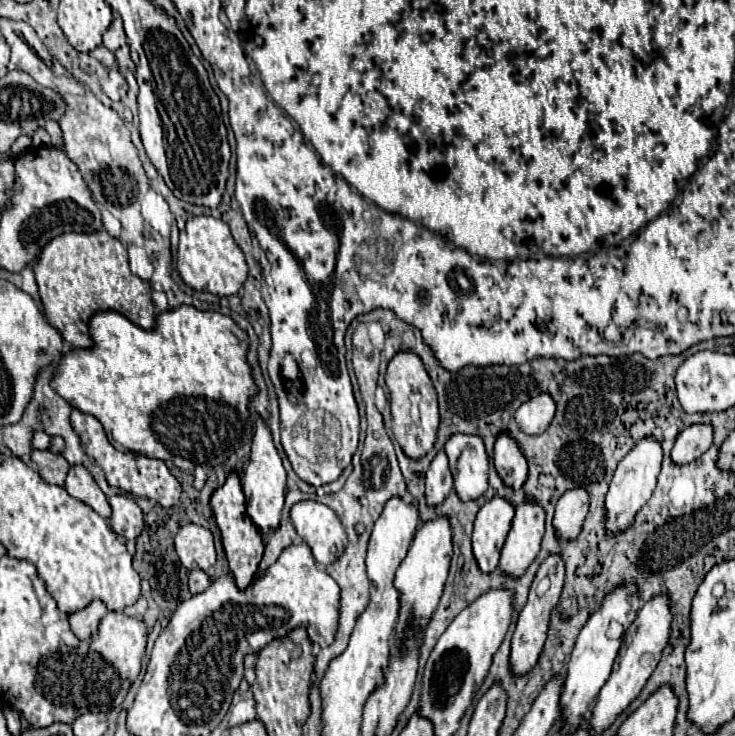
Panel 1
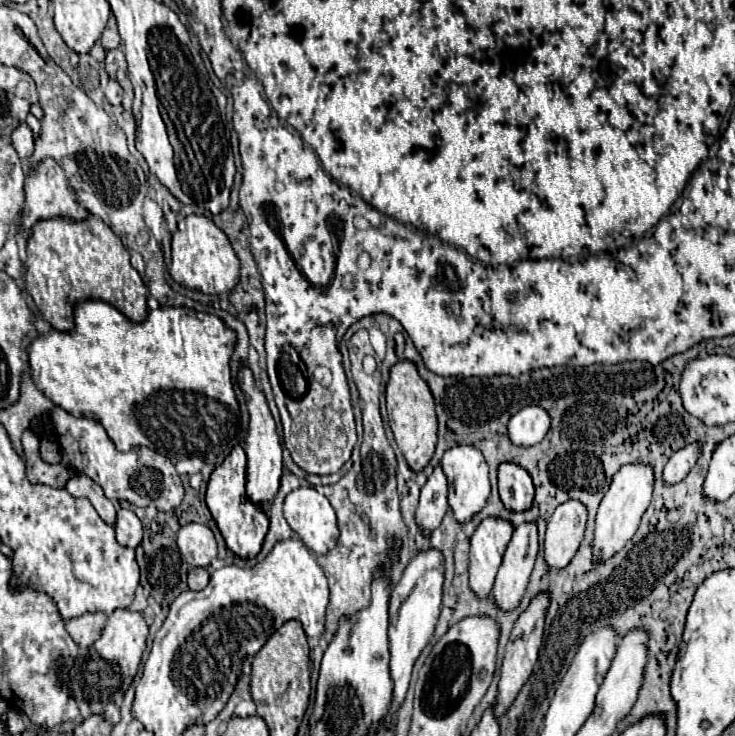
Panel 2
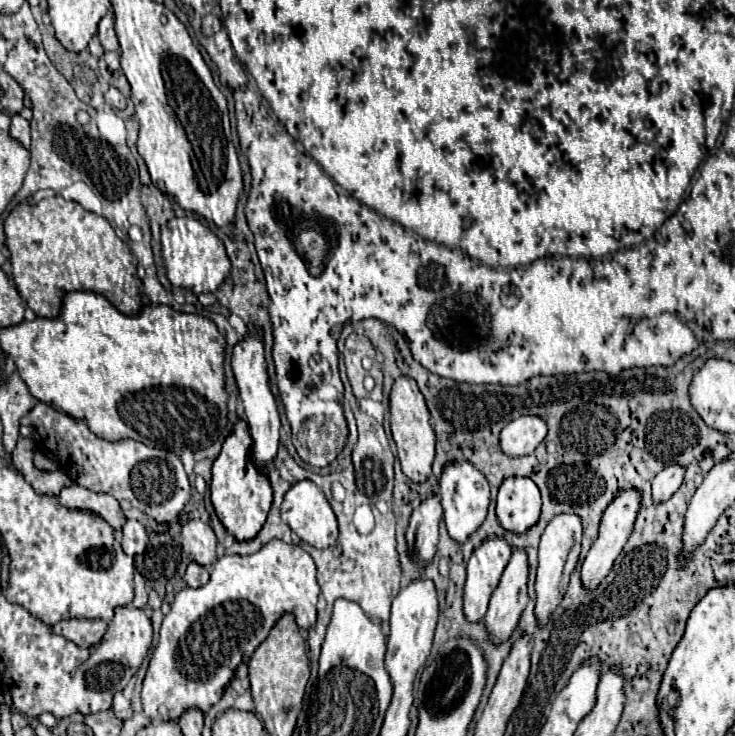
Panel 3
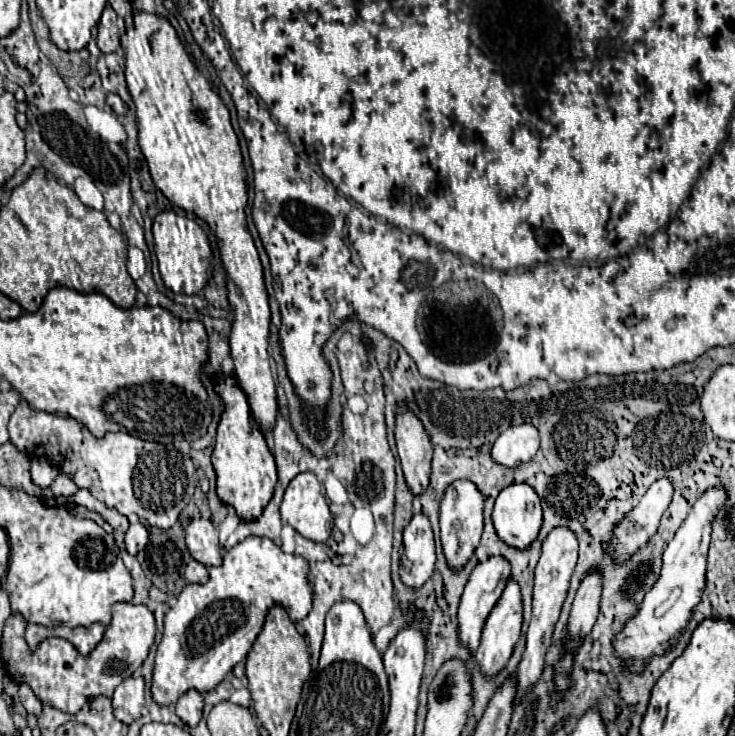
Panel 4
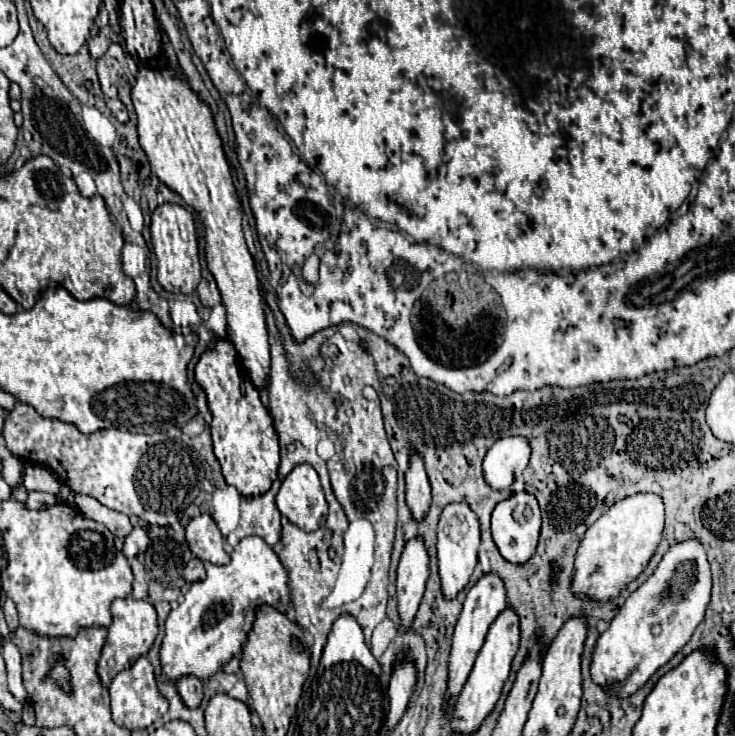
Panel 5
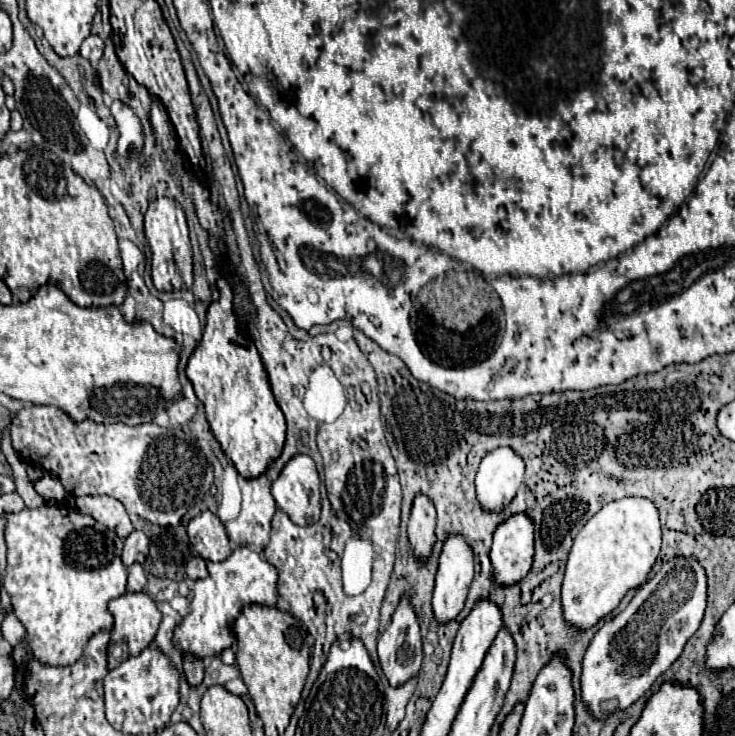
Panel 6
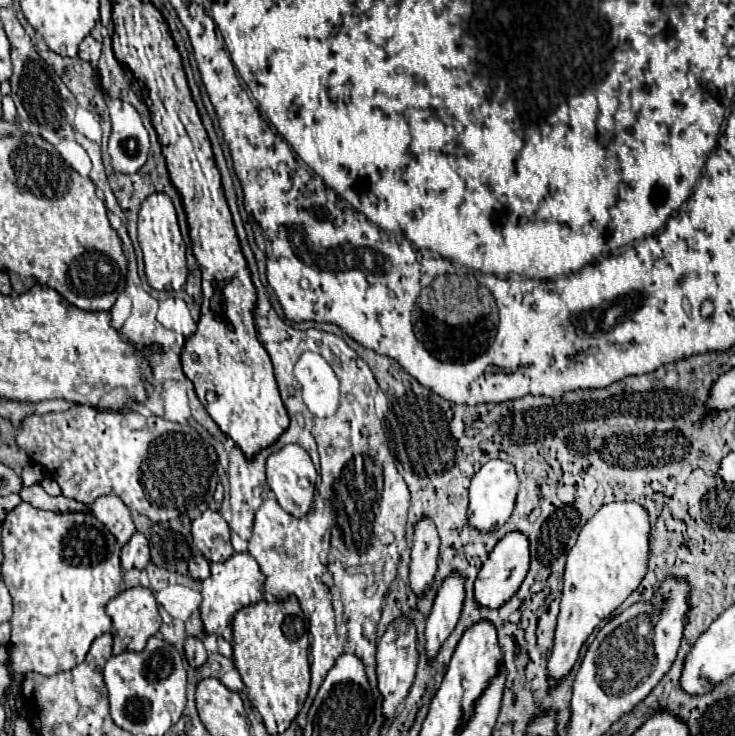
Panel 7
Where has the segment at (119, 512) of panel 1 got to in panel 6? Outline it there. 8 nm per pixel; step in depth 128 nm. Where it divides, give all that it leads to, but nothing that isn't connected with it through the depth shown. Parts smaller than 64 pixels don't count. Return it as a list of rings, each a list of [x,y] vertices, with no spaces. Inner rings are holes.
[[[134,530],[126,540],[124,540],[124,552],[122,552],[122,562],[126,566],[134,562],[144,562],[148,556],[148,538],[144,532]]]

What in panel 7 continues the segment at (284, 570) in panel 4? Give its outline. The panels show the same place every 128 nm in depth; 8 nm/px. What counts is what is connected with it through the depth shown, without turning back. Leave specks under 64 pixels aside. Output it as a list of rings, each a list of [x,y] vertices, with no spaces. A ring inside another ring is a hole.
[[[234,554],[232,558],[224,562],[212,562],[210,564],[210,578],[202,580],[202,604],[200,604],[200,620],[202,620],[202,630],[206,634],[222,636],[224,640],[232,642],[232,618],[234,614],[244,608],[246,604],[260,602],[264,598],[264,582],[266,576],[262,574],[258,562],[248,554]]]

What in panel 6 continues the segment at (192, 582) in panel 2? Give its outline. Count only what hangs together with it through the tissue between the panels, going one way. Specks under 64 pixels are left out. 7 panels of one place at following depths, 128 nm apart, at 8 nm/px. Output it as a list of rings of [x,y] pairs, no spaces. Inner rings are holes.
[[[194,556],[194,558],[186,564],[186,576],[188,576],[188,578],[192,578],[192,580],[206,578],[206,576],[208,576],[206,562],[204,562],[200,556]]]

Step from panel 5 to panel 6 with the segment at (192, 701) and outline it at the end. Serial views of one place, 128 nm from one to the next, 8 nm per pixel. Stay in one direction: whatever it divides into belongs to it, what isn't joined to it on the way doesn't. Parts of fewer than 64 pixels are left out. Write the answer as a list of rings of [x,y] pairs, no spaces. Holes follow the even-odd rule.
[[[184,656],[184,676],[186,682],[196,688],[202,684],[202,676],[204,676],[204,662],[192,656]]]

